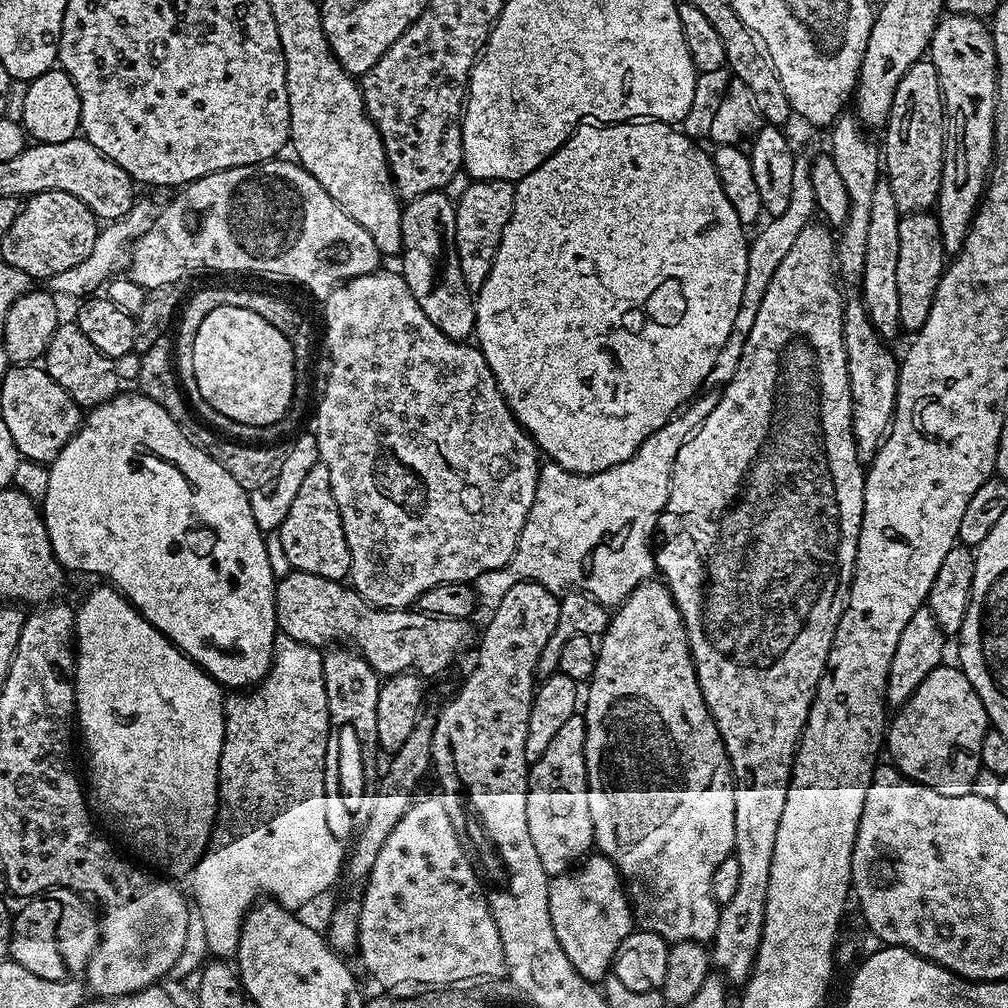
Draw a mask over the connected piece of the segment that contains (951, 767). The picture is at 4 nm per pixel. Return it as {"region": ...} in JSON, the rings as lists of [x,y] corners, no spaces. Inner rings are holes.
{"region":[[[941,666],[933,670],[930,674],[926,674],[926,678],[914,690],[911,698],[905,704],[899,705],[896,717],[889,719],[886,724],[886,752],[889,752],[891,763],[900,771],[901,777],[905,780],[912,780],[916,784],[922,786],[930,786],[930,790],[938,790],[938,794],[946,794],[947,796],[966,796],[973,791],[972,783],[974,782],[974,774],[978,774],[980,769],[980,751],[982,750],[982,738],[990,730],[990,721],[986,710],[982,706],[982,698],[978,698],[978,694],[972,688],[971,682],[966,678],[966,674],[959,667],[947,668]]]}

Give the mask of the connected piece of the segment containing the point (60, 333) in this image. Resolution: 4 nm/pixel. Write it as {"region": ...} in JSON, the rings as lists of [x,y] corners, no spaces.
{"region":[[[61,322],[54,330],[50,338],[50,346],[46,349],[42,357],[42,367],[70,394],[70,398],[75,404],[79,404],[81,409],[91,410],[97,408],[102,402],[114,398],[121,391],[120,376],[116,373],[117,361],[111,356],[102,354],[86,334],[75,322]]]}

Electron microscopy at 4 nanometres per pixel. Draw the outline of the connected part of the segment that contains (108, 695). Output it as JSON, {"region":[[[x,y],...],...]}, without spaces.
{"region":[[[102,584],[102,587],[94,589],[81,604],[80,608],[77,607],[76,610],[76,639],[74,641],[74,651],[76,653],[76,672],[75,672],[75,702],[76,702],[76,720],[78,723],[78,732],[82,734],[82,738],[84,740],[84,748],[88,752],[88,776],[86,772],[86,784],[88,787],[88,800],[93,808],[93,811],[98,815],[98,820],[101,825],[113,837],[121,836],[122,839],[125,840],[128,844],[133,844],[133,846],[148,854],[157,864],[164,868],[167,872],[167,875],[171,877],[177,878],[176,876],[180,874],[187,875],[191,873],[193,866],[197,864],[197,862],[201,858],[201,854],[204,853],[206,845],[208,845],[208,840],[212,834],[212,829],[215,825],[215,816],[216,810],[219,807],[219,773],[220,773],[220,758],[221,758],[221,750],[222,750],[222,742],[225,738],[225,716],[224,716],[224,697],[225,693],[223,687],[217,683],[215,679],[213,679],[203,668],[199,665],[193,663],[188,656],[185,656],[179,648],[176,647],[175,644],[167,637],[164,636],[160,631],[154,627],[150,621],[148,621],[145,616],[141,615],[140,612],[137,612],[135,608],[132,607],[131,604],[128,603],[127,599],[121,593],[112,586]]]}

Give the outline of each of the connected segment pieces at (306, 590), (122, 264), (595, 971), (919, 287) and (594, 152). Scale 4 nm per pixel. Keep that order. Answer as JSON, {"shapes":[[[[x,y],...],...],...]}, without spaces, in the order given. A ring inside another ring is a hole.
{"shapes":[[[[295,570],[287,576],[279,577],[276,582],[277,629],[283,635],[321,650],[329,646],[351,646],[381,678],[400,676],[403,672],[413,672],[421,678],[436,676],[439,672],[446,671],[471,644],[473,647],[477,639],[477,629],[475,632],[468,620],[431,616],[407,608],[375,608],[373,604],[367,604],[355,588],[343,588],[344,586],[338,580],[318,578],[318,574],[306,574]]],[[[140,198],[122,218],[105,223],[96,233],[92,253],[82,262],[78,262],[78,266],[74,266],[70,270],[62,270],[62,274],[52,277],[51,291],[61,297],[64,295],[84,298],[103,289],[109,280],[121,275],[132,263],[132,246],[139,236],[146,234],[146,230],[150,230],[150,226],[156,221],[157,211],[157,205],[154,206],[150,201]]],[[[589,854],[560,876],[551,877],[548,905],[554,934],[582,978],[600,982],[609,975],[618,946],[634,931],[632,906],[620,872],[610,858]]],[[[931,211],[901,215],[898,226],[898,318],[905,333],[919,332],[926,322],[945,267],[946,253],[939,219]]],[[[643,119],[623,124],[584,122],[542,166],[515,181],[510,222],[506,222],[506,230],[502,230],[502,242],[498,254],[494,254],[490,275],[475,293],[474,340],[517,422],[531,434],[537,449],[567,472],[589,476],[610,470],[633,456],[654,430],[662,430],[662,426],[705,387],[707,374],[730,335],[730,326],[734,326],[734,317],[742,302],[742,286],[746,286],[749,241],[746,236],[744,240],[745,225],[741,224],[738,214],[734,214],[734,206],[730,206],[730,198],[726,198],[722,190],[711,155],[696,144],[699,143],[693,137],[685,136],[679,127],[663,120]]]]}

